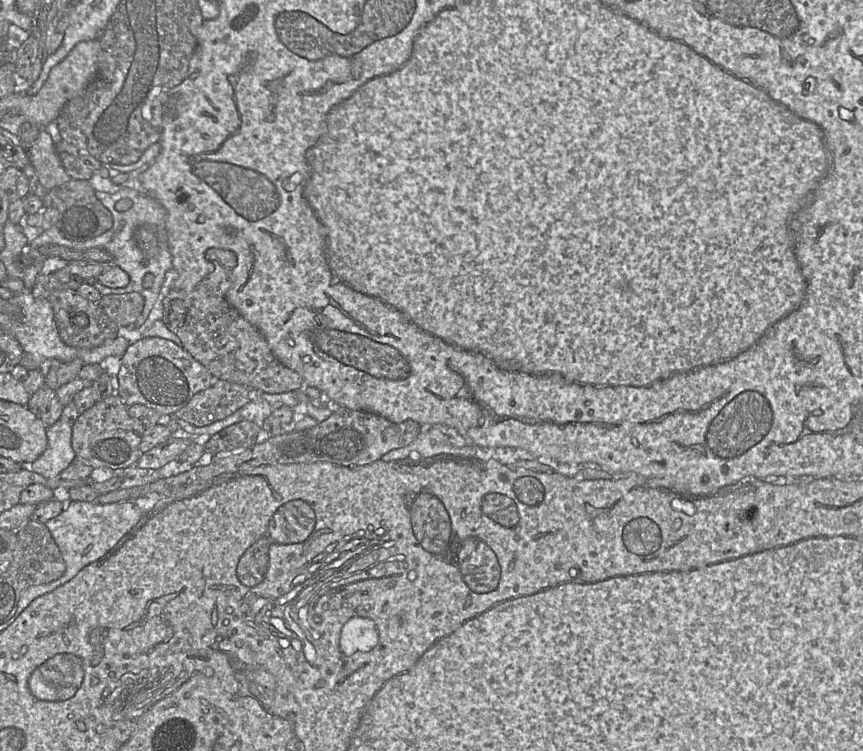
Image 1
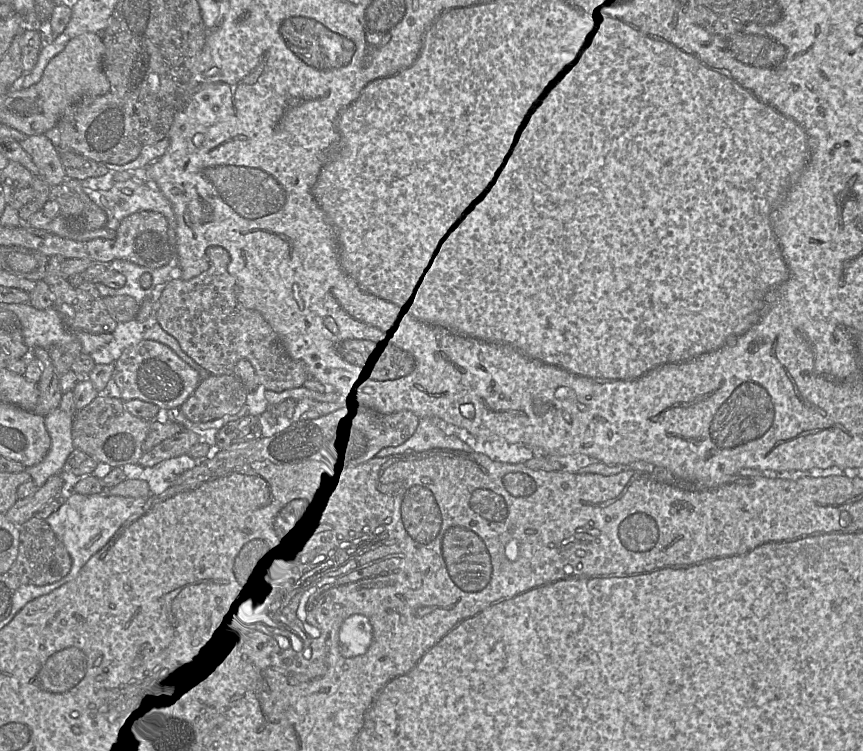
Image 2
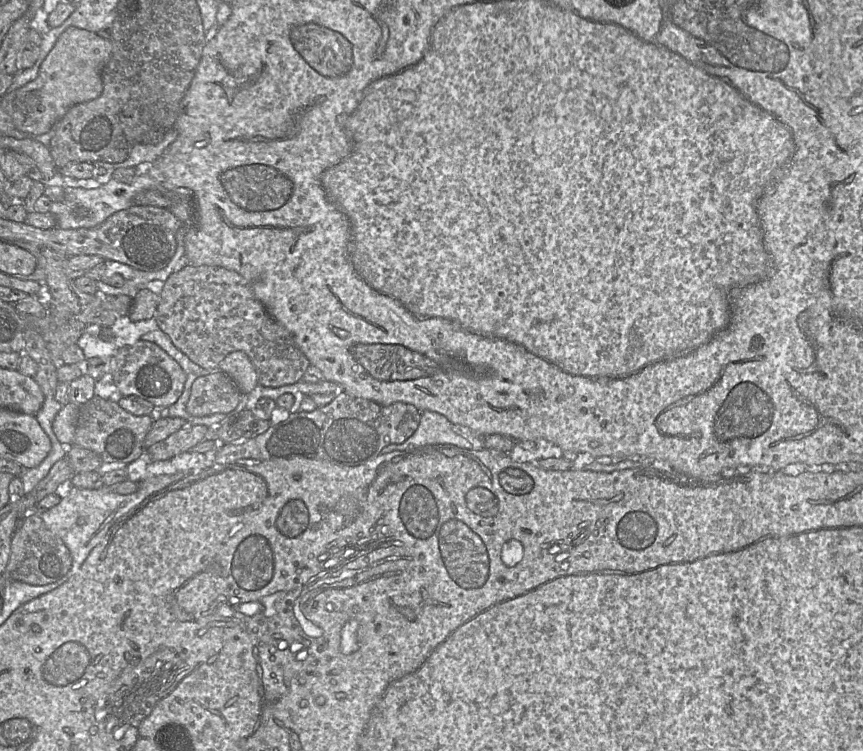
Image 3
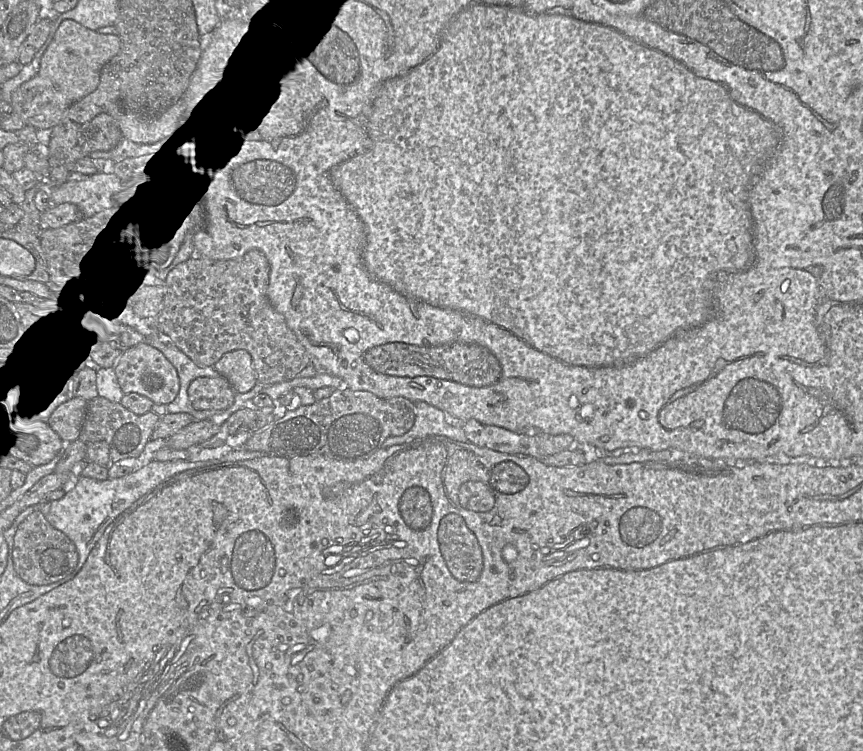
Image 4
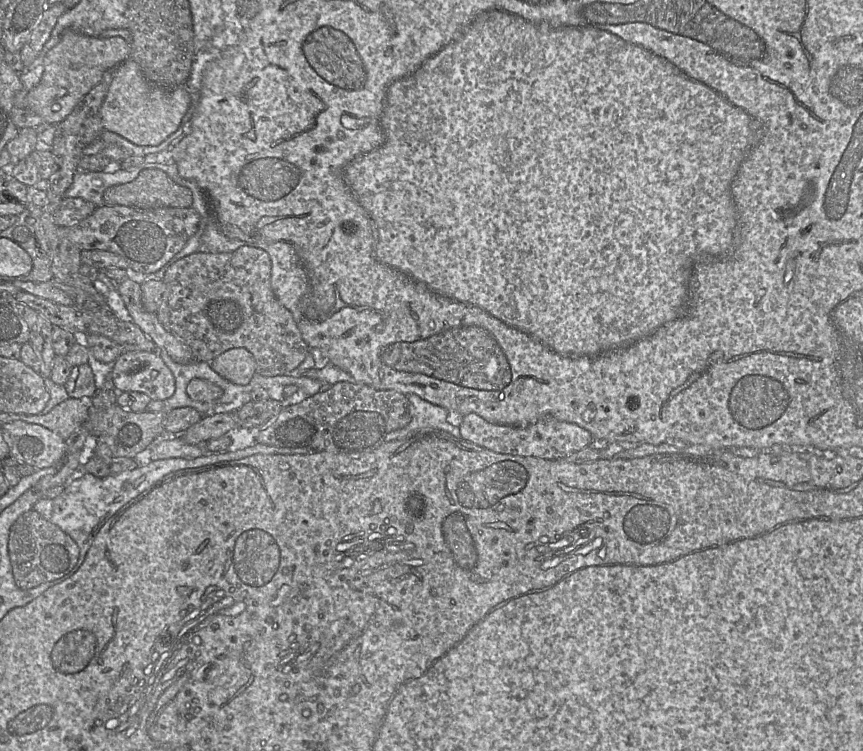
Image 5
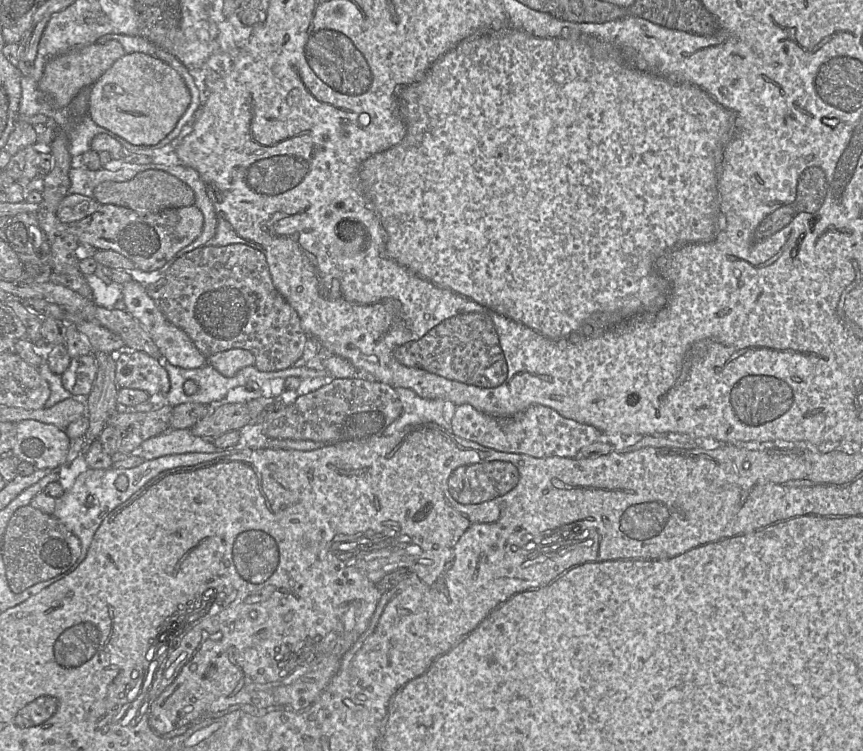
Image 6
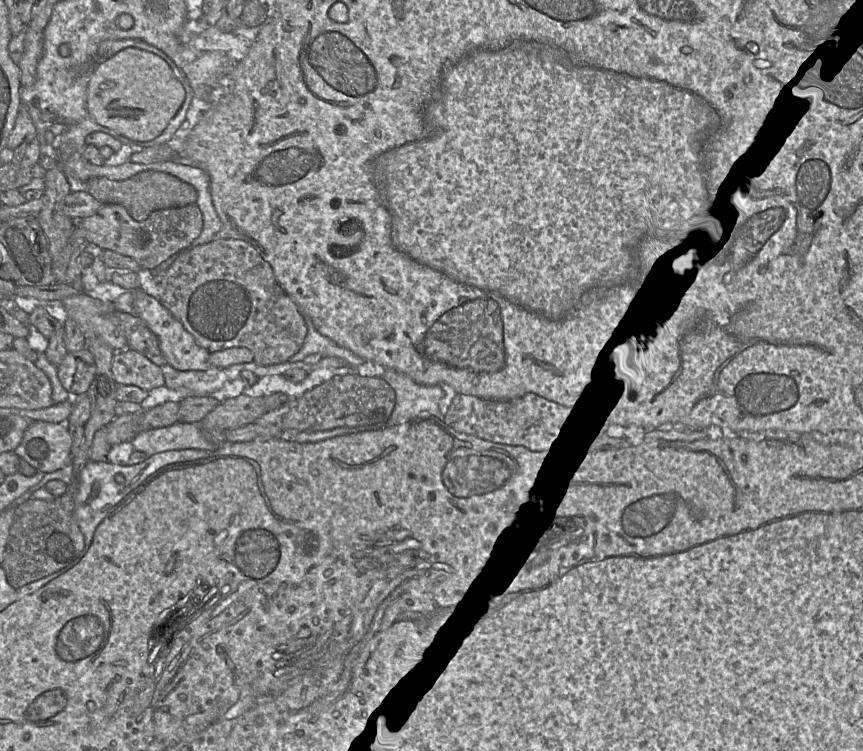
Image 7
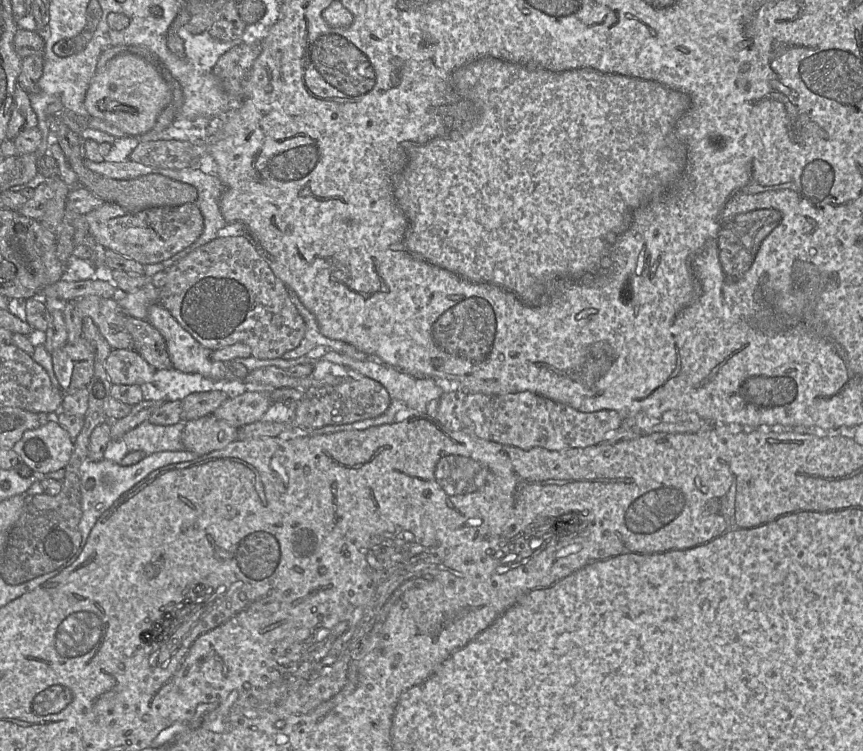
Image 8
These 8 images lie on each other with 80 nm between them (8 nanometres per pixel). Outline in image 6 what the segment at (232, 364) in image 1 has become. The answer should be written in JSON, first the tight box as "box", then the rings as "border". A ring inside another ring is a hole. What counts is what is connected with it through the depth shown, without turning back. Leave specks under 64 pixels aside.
{"box":[158,243,308,372],"border":[[[240,243],[205,245],[178,258],[167,270],[165,278],[165,292],[158,301],[161,312],[170,323],[189,336],[207,359],[229,349],[246,349],[254,355],[254,366],[258,370],[271,372],[295,366],[302,356],[308,335],[296,310],[275,287],[266,257],[260,250]]]}

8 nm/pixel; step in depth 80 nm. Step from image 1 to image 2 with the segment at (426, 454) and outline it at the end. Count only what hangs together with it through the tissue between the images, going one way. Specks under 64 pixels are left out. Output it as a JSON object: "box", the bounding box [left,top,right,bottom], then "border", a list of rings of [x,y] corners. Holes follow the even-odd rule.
{"box":[379,418,475,457],"border":[[[420,418],[416,432],[400,446],[390,446],[379,452],[379,457],[406,453],[407,451],[426,451],[431,449],[450,449],[462,452],[475,452],[471,446],[455,435],[447,434],[448,423],[437,418]]]}

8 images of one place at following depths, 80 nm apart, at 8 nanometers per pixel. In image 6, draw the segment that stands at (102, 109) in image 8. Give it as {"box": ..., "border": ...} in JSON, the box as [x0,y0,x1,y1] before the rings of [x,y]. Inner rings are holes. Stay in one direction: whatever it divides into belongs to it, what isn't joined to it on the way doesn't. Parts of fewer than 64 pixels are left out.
{"box":[88,52,191,146],"border":[[[141,52],[126,53],[90,87],[88,115],[98,125],[137,146],[163,140],[191,102],[179,73],[163,60]]]}

